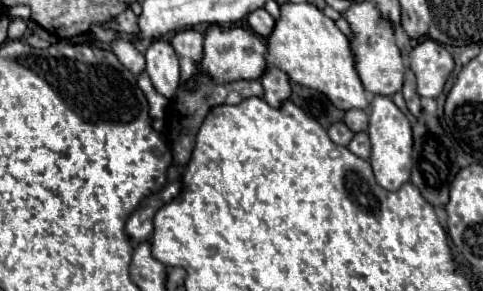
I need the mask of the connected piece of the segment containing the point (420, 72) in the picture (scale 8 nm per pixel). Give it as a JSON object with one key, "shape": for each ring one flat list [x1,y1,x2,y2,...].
{"shape":[[423,38,409,52,409,68,417,78,417,94,427,98,437,98,443,92,447,74,453,70,455,62,443,44]]}

